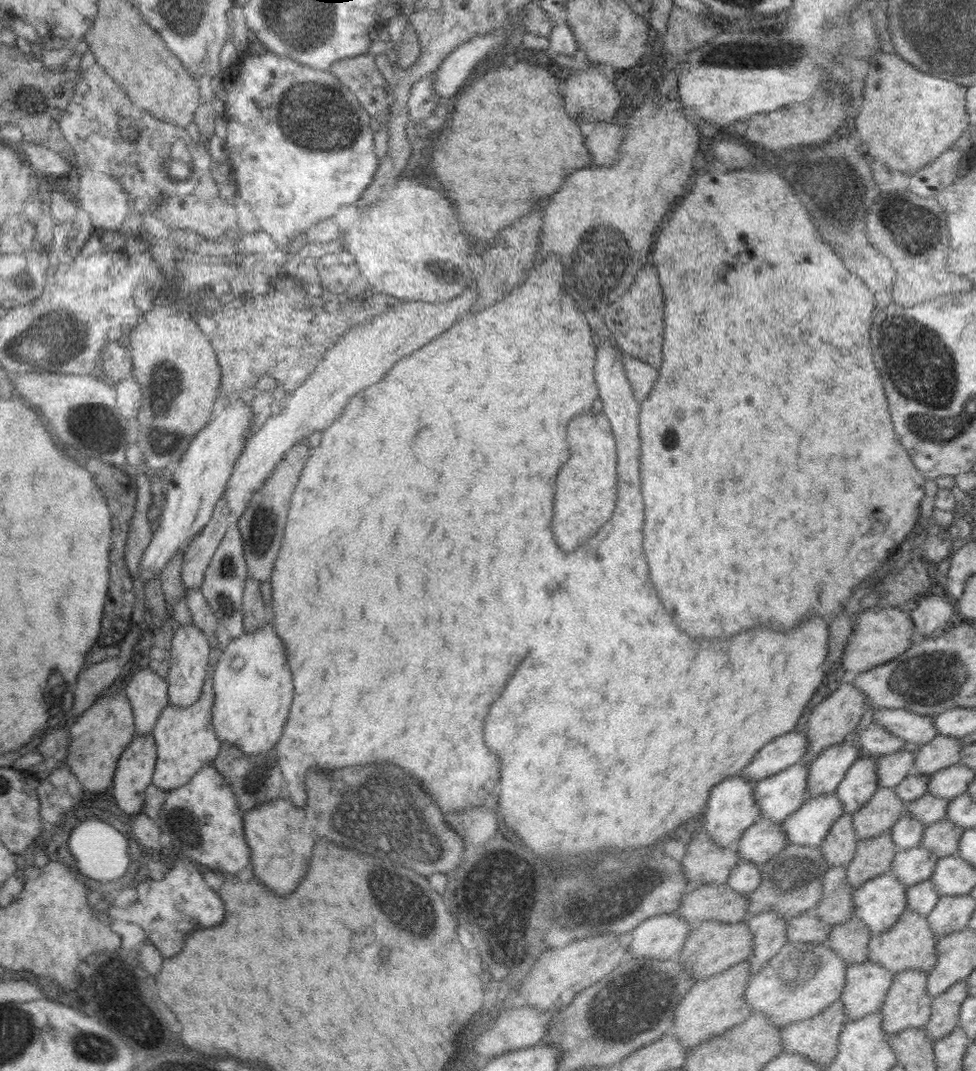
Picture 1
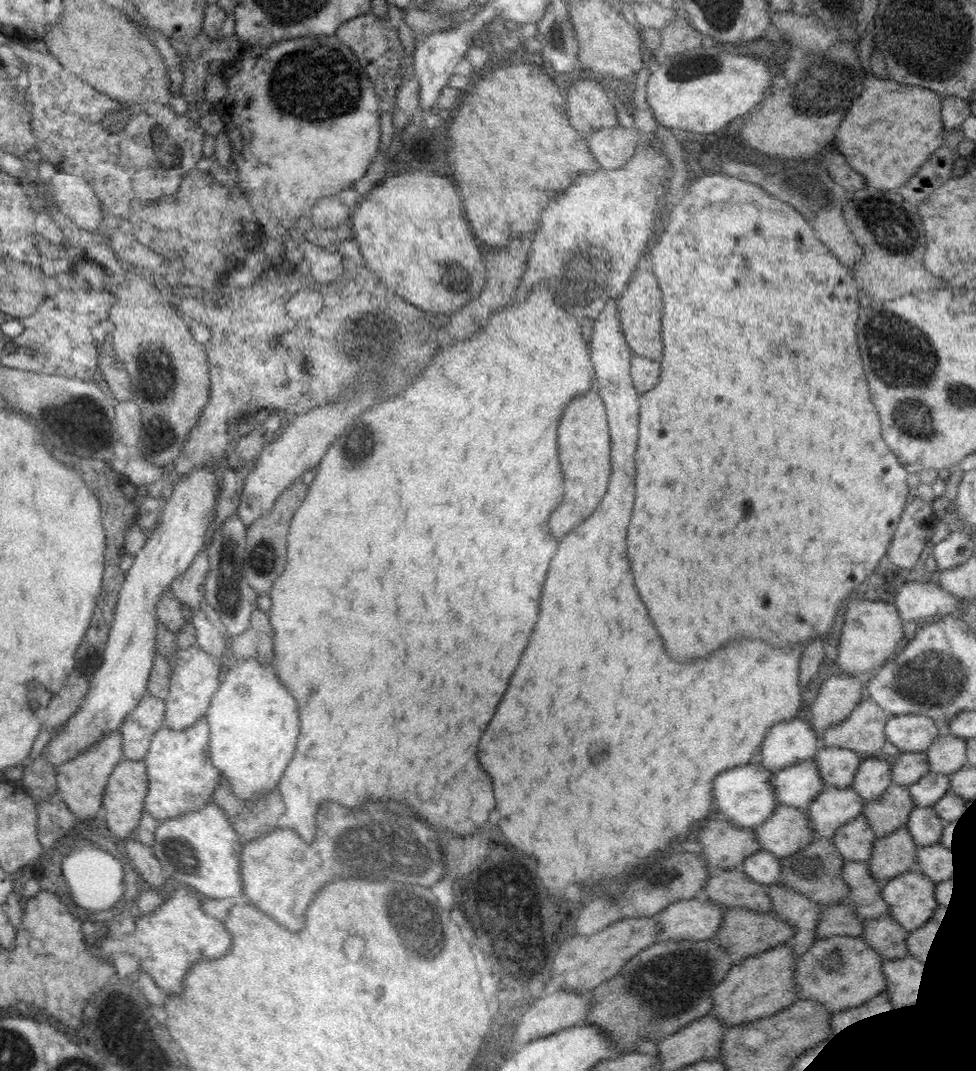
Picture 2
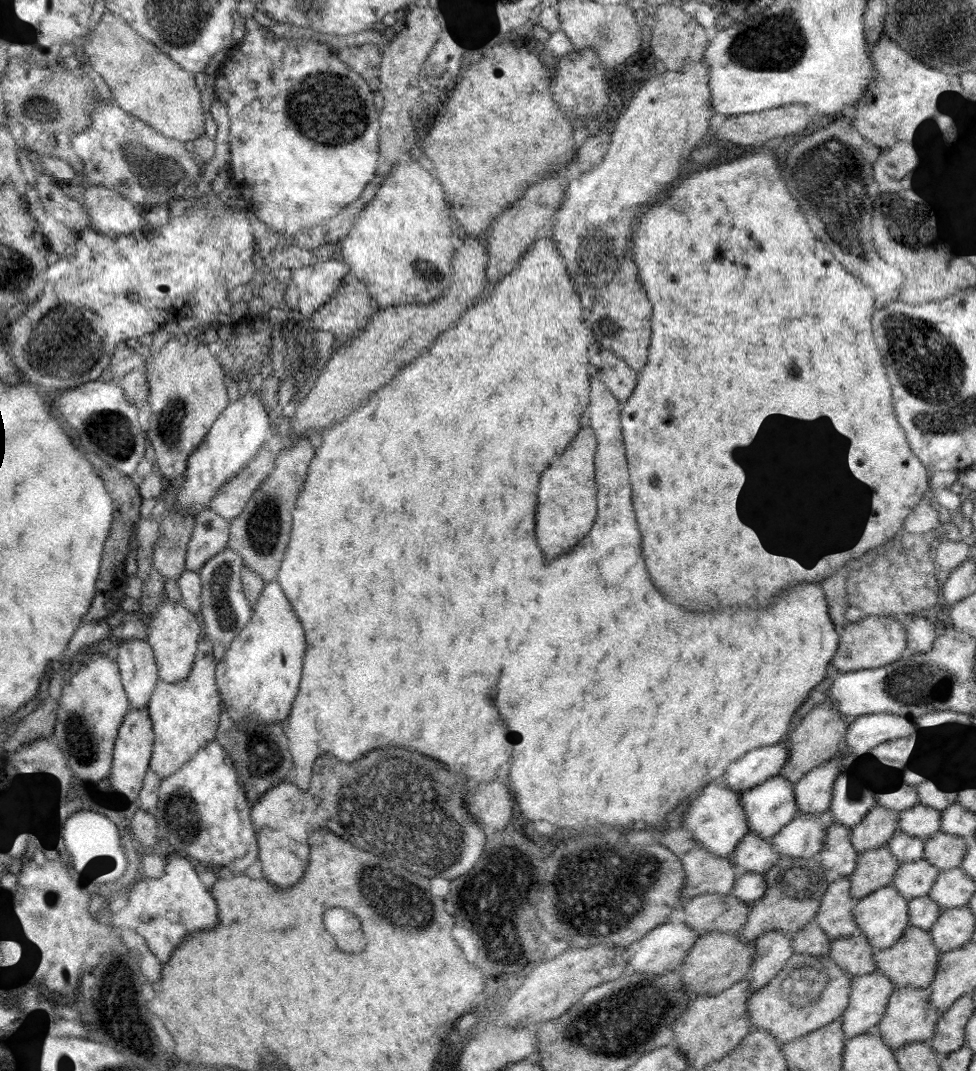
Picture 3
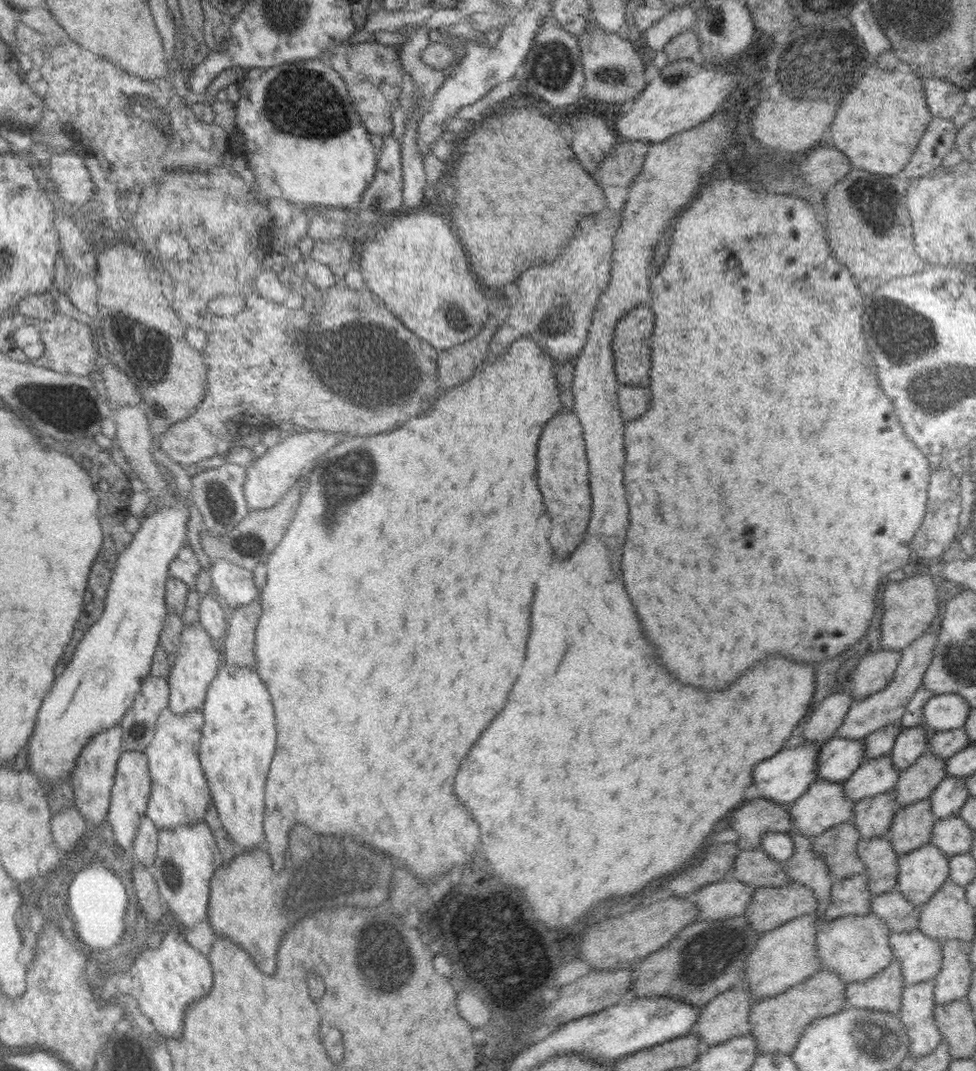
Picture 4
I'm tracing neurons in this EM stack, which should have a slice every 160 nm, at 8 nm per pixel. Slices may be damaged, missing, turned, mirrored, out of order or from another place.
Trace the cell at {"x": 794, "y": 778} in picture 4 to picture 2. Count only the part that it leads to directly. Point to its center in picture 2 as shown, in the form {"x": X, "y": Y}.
{"x": 745, "y": 796}

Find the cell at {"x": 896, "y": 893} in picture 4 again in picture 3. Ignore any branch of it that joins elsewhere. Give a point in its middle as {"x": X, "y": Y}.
{"x": 854, "y": 954}

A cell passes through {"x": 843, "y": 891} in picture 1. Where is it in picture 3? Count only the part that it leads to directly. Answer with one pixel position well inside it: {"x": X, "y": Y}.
{"x": 835, "y": 916}

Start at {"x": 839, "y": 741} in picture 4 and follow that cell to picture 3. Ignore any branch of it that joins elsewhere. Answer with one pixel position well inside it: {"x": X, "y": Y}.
{"x": 769, "y": 807}

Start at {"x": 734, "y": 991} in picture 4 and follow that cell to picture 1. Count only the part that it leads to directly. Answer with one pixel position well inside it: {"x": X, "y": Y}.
{"x": 641, "y": 1066}

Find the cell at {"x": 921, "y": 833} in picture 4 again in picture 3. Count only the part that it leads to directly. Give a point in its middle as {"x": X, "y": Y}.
{"x": 876, "y": 868}

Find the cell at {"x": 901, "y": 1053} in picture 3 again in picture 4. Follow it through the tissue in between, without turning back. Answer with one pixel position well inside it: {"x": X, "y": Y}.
{"x": 956, "y": 1020}

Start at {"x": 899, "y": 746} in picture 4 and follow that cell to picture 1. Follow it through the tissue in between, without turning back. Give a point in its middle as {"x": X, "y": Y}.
{"x": 859, "y": 784}

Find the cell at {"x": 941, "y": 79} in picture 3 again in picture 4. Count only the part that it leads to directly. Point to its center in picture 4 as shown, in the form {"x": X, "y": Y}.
{"x": 879, "y": 124}

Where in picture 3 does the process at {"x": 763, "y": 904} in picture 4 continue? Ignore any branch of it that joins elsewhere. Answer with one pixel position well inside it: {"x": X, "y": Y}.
{"x": 717, "y": 961}

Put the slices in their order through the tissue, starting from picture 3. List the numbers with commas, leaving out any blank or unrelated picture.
3, 1, 2, 4

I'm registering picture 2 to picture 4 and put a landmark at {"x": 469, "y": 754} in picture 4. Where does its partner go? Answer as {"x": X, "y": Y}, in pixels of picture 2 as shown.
{"x": 480, "y": 745}

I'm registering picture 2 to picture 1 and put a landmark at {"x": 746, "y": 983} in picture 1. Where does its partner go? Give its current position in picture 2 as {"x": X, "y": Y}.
{"x": 772, "y": 982}

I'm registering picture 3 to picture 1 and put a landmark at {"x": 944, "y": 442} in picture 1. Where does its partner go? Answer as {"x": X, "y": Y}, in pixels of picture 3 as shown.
{"x": 944, "y": 438}

